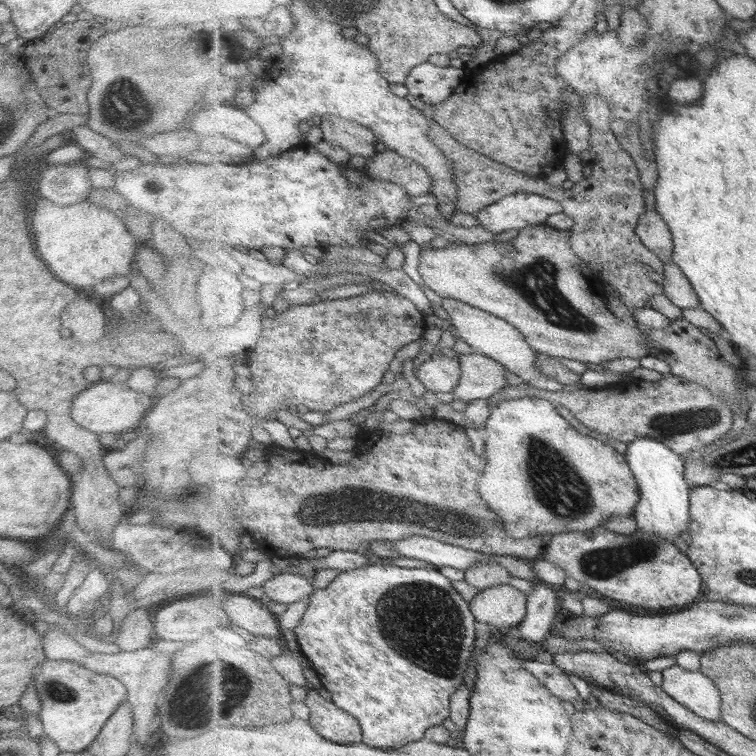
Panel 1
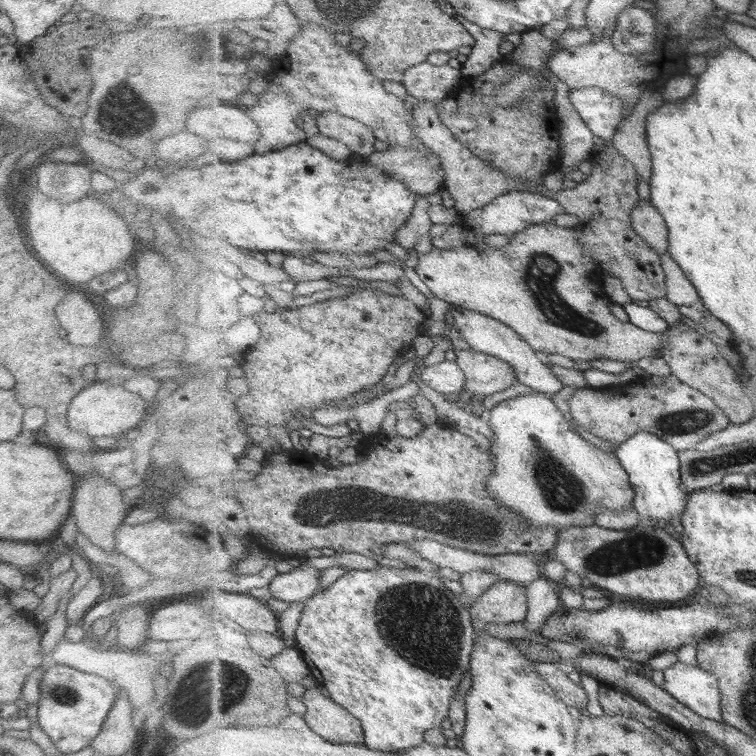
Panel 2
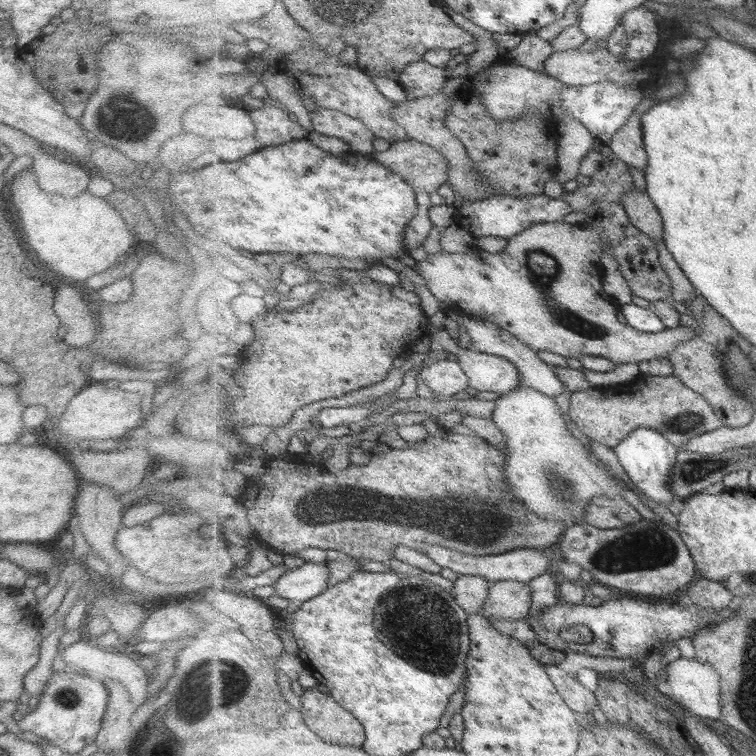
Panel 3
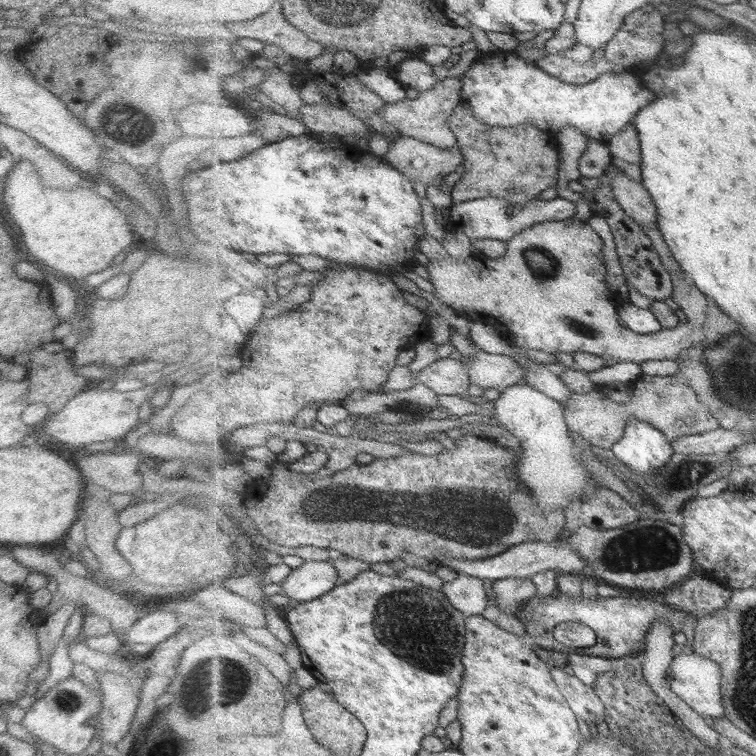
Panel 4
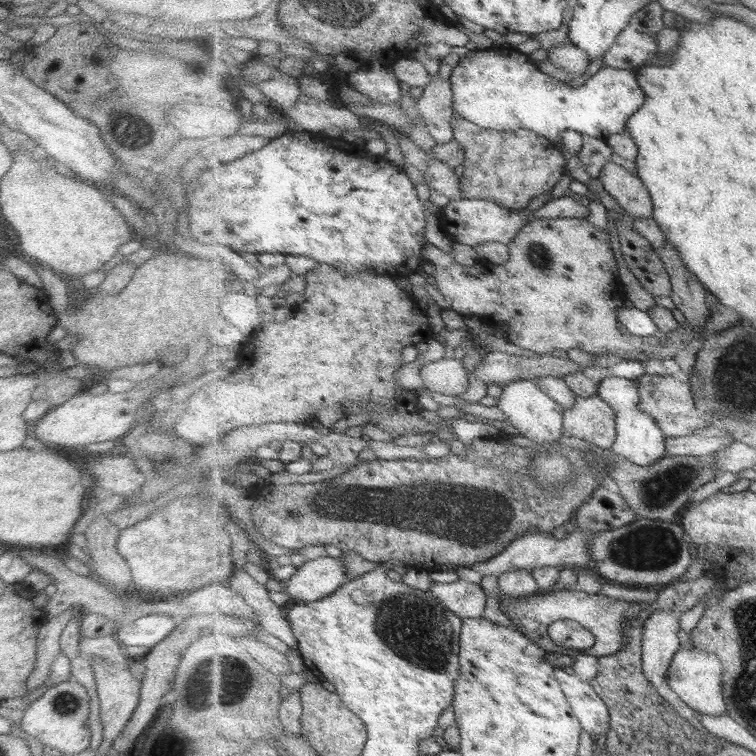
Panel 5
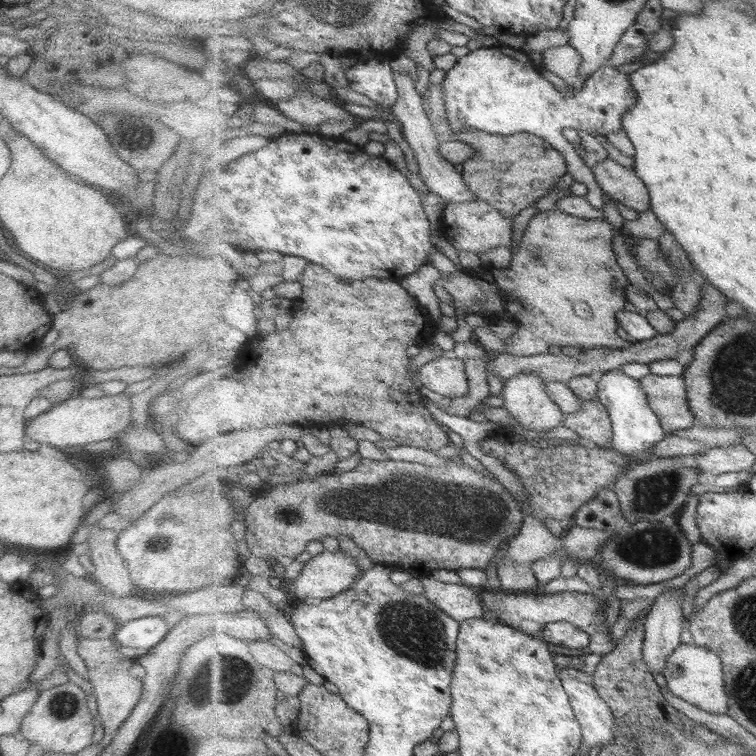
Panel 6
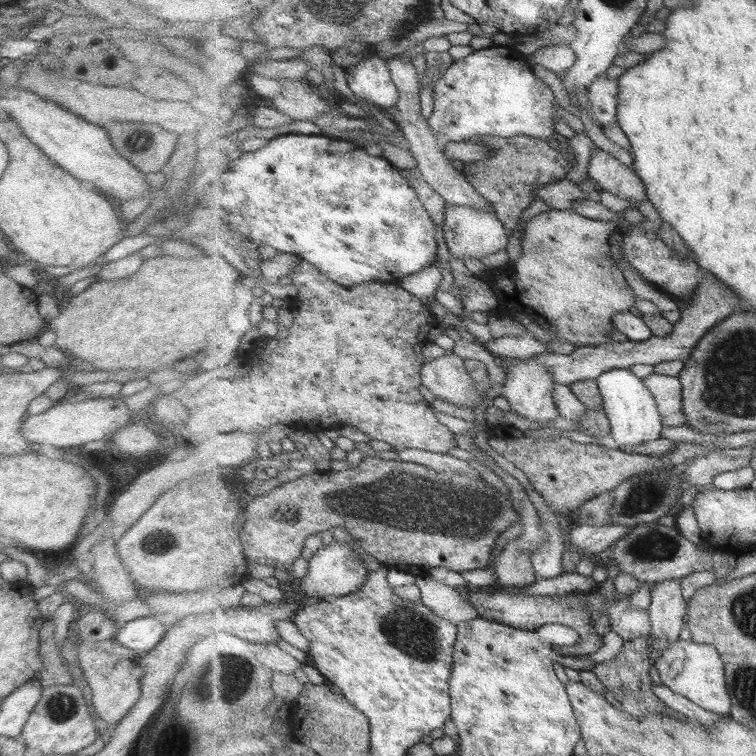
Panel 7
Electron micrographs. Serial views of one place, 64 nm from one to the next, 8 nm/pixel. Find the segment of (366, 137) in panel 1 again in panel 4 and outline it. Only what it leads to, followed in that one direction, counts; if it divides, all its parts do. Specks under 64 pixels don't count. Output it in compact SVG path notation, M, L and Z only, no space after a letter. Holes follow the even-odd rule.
M327 102L304 103L300 118L311 134L336 135L343 141L369 150L369 138L373 134L371 127L363 119L357 118L337 105Z

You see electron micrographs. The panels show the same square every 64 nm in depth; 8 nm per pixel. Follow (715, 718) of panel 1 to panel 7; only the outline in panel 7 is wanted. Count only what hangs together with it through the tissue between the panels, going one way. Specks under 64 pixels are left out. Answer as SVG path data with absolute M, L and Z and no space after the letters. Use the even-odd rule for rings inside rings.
M679 639L662 650L655 666L662 683L671 690L686 696L709 712L719 715L731 714L733 704L727 686L725 663L715 646Z

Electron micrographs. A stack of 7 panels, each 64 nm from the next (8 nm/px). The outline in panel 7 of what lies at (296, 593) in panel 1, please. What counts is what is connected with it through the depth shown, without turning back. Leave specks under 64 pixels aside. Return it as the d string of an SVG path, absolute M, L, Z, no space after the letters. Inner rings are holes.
M333 541L330 545L321 546L310 559L310 571L307 576L297 581L298 590L309 597L330 600L345 596L362 589L370 575L369 567L363 563L354 545L339 544Z

